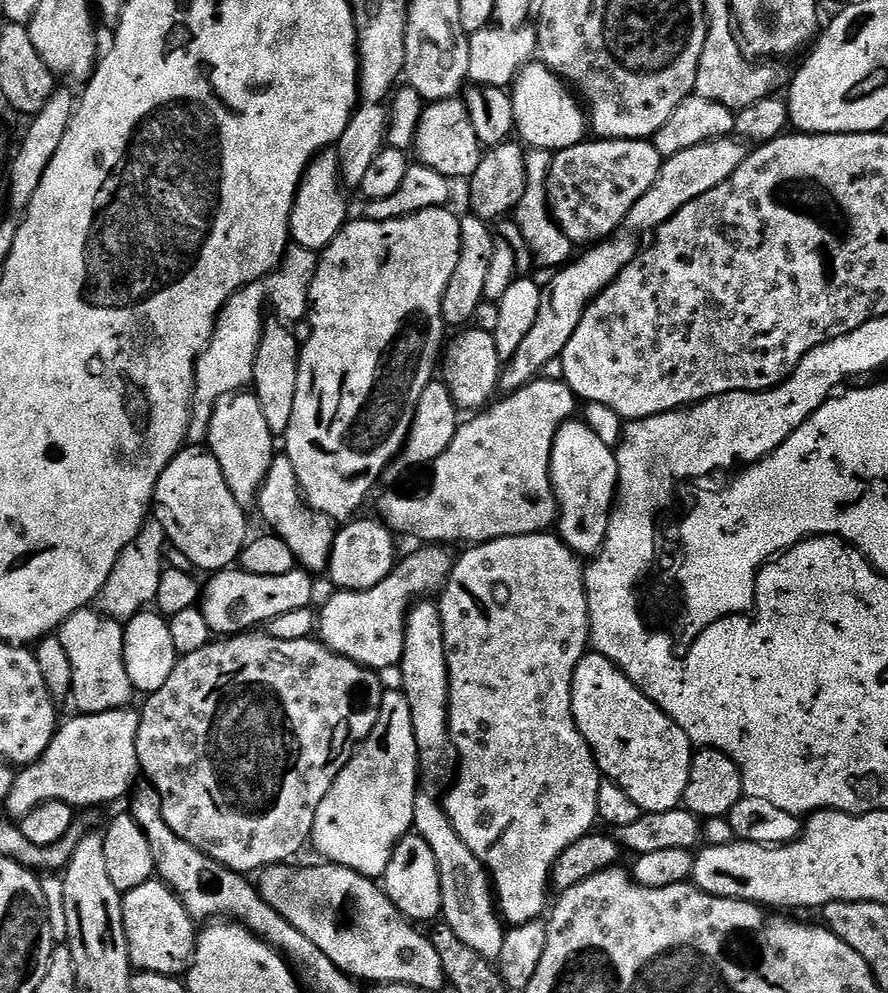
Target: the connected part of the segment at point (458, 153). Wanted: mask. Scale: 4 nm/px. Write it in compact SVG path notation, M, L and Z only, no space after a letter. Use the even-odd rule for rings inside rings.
M452 97L433 101L425 107L414 145L414 156L419 163L425 164L430 170L438 170L449 180L468 180L480 165L483 153L480 139L470 122L467 103L463 99Z

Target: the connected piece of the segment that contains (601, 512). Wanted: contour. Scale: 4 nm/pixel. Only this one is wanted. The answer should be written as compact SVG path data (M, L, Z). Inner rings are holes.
M570 419L560 427L554 438L550 474L552 488L556 492L560 539L577 556L595 557L606 542L612 506L616 502L616 489L620 486L614 449L606 446L606 442L602 442L602 438L598 438L598 434L594 434L594 430L590 430L583 419Z

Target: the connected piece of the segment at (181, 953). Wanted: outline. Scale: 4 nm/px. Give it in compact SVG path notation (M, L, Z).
M159 878L123 893L123 898L124 929L133 969L167 976L187 973L196 953L198 928L183 901Z

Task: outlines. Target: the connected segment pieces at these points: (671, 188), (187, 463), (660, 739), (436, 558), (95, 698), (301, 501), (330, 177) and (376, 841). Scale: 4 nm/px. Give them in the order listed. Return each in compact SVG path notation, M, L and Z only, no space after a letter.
M736 138L711 140L702 146L690 146L690 150L682 150L682 154L667 157L660 165L660 173L654 186L650 186L650 190L646 190L646 194L642 194L642 198L638 198L638 202L634 202L634 210L630 210L630 214L626 214L623 224L607 240L601 240L600 243L581 251L584 253L580 257L577 255L575 259L564 264L553 275L551 282L543 289L543 300L538 309L537 321L534 322L533 329L523 339L517 353L503 365L499 387L505 393L516 392L531 380L537 379L550 361L559 360L563 356L566 342L570 342L574 330L578 328L578 322L584 316L584 309L595 300L597 294L606 290L606 286L615 282L623 268L632 263L634 257L641 251L640 236L646 235L647 232L648 235L655 233L656 229L660 228L667 220L674 218L674 214L678 210L682 210L682 206L694 202L694 198L702 198L702 194L706 194L706 190L714 190L714 186L729 180L734 174L734 170L738 170L738 166L742 166L742 162L748 157L749 149L743 148L743 146L745 147Z
M185 446L162 470L152 495L154 519L162 526L167 543L182 550L201 573L215 574L233 567L250 539L249 513L230 494L218 458L204 446Z
M591 650L584 653L584 657L578 662L578 666L574 670L574 678L572 679L572 713L576 719L578 730L586 738L586 742L590 746L590 750L596 756L596 765L600 767L601 773L611 783L622 786L622 790L626 790L629 798L640 807L641 813L645 812L665 812L666 810L674 810L681 807L686 794L686 782L690 780L690 766L692 765L692 757L694 755L694 745L689 736L682 730L682 726L678 726L670 717L666 715L649 696L641 690L639 684L630 682L630 678L626 678L626 674L622 674L622 670L614 662L610 662L610 658L606 658L602 654Z
M420 546L405 560L403 557L378 586L370 586L370 590L361 592L333 591L324 609L318 612L319 639L330 651L350 658L364 668L395 669L402 658L408 611L421 598L439 593L452 573L454 556L448 552L451 551L444 546Z
M89 606L70 614L66 622L61 624L58 635L62 646L66 646L66 655L70 657L70 670L74 670L74 682L72 683L71 703L76 703L77 713L89 716L90 714L102 714L110 710L127 708L133 702L134 689L130 682L130 674L126 674L126 662L124 661L124 624L118 620L112 620L95 607Z
M277 454L272 458L272 465L260 487L258 513L268 524L273 524L275 535L280 536L290 546L296 556L296 563L309 574L327 573L330 554L338 531L337 525L326 516L321 516L308 507L303 492L300 491L298 474L294 474L294 462L287 454Z
M325 150L314 157L300 180L294 198L294 206L290 214L291 243L296 248L304 248L313 254L319 254L328 248L330 242L338 238L345 224L349 223L347 194L349 195L340 175L339 151Z
M385 691L380 717L372 735L356 749L342 774L338 774L334 786L330 786L330 794L322 798L322 806L318 806L312 827L311 843L316 844L327 863L373 878L383 877L386 866L390 866L397 842L413 831L416 793L422 776L418 742L414 738L414 722L410 718L410 702L404 697L403 691L395 691Z

